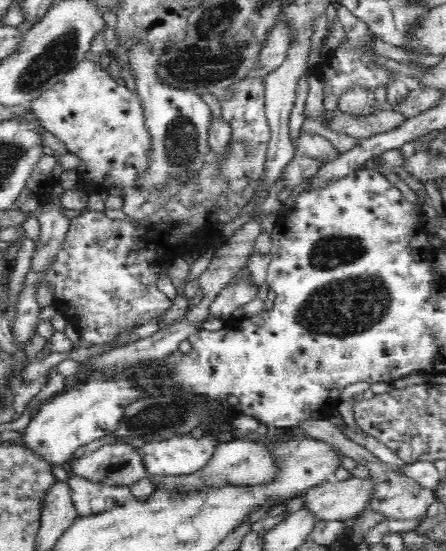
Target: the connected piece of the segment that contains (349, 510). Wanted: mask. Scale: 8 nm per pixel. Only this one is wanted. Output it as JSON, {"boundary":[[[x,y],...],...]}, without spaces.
{"boundary":[[[350,477],[344,481],[333,480],[308,489],[302,495],[301,508],[313,513],[317,521],[347,520],[368,507],[371,493],[371,479]]]}

